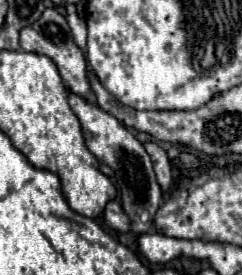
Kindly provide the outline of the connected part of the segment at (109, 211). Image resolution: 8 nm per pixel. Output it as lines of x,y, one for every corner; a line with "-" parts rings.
110,200
106,204
106,208
102,212
102,218
110,228
114,228
118,232
128,232
130,230
130,220
128,220
128,216
124,216
124,210
120,208
118,200

